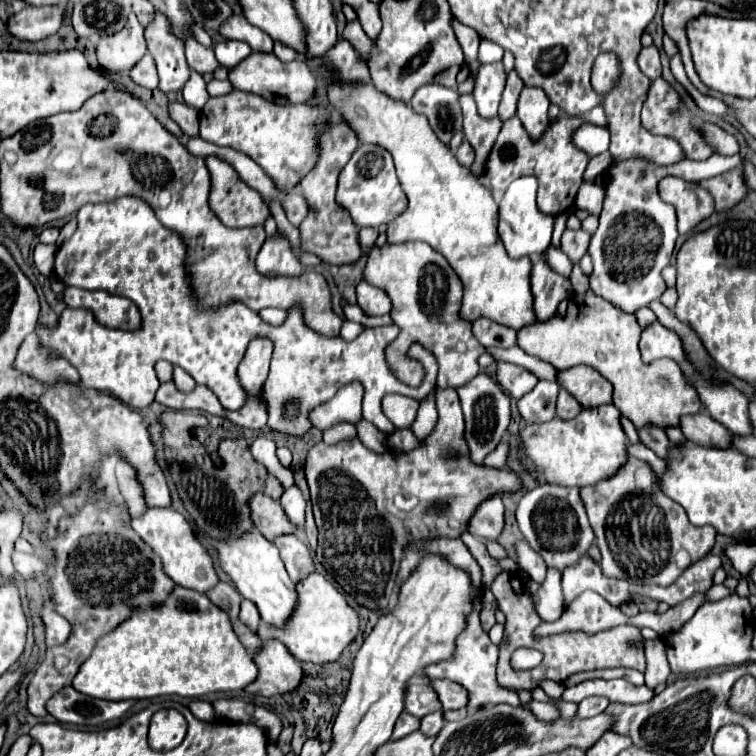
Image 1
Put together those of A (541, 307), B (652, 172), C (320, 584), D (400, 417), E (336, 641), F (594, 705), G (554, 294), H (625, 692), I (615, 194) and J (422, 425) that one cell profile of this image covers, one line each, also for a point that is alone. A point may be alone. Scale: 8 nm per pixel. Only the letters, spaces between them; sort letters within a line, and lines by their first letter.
A G
B I
C E
D
F
H
J

